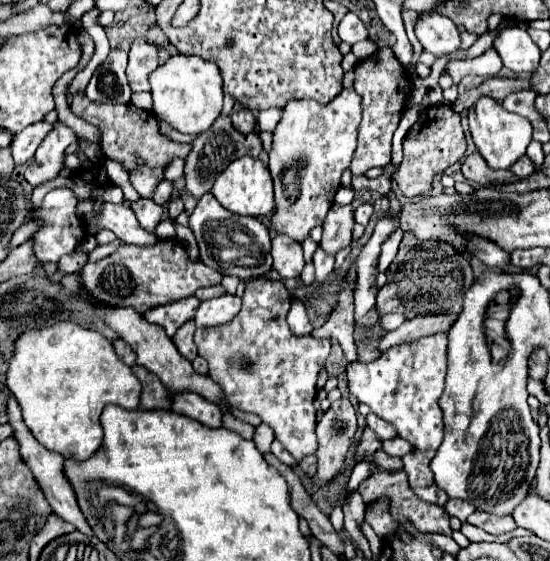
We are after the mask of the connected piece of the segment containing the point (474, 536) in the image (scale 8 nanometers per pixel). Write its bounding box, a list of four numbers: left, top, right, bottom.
[460,522,532,543]

